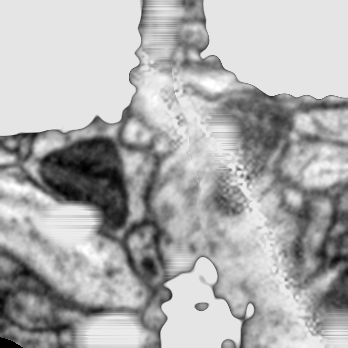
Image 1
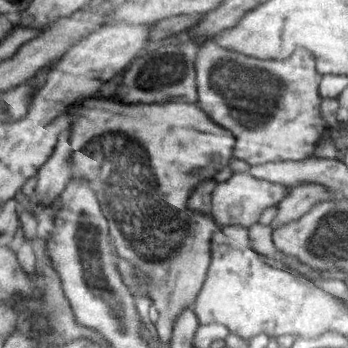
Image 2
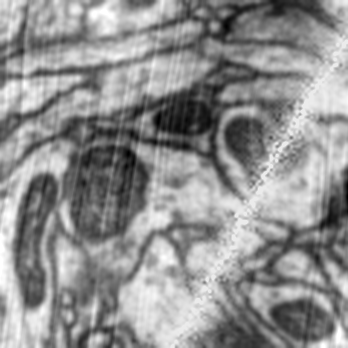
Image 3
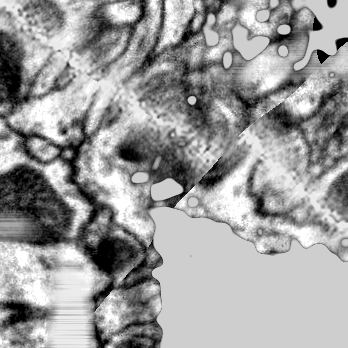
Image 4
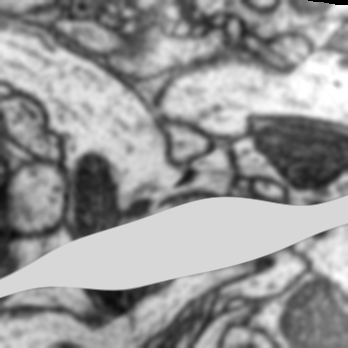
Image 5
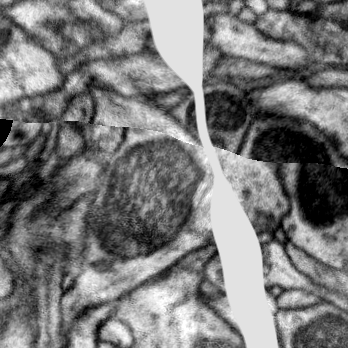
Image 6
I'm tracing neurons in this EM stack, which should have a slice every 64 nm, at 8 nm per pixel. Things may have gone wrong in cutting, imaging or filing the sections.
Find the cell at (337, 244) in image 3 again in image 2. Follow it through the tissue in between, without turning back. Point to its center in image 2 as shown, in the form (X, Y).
(328, 107)

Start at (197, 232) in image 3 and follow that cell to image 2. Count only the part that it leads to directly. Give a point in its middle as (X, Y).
(199, 203)

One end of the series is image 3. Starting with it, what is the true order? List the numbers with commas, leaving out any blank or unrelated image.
3, 2, 6, 4, 1, 5

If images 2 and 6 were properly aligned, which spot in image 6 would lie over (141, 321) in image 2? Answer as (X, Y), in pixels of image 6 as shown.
(53, 278)

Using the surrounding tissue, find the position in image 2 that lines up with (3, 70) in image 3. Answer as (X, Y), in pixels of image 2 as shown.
(0, 125)

